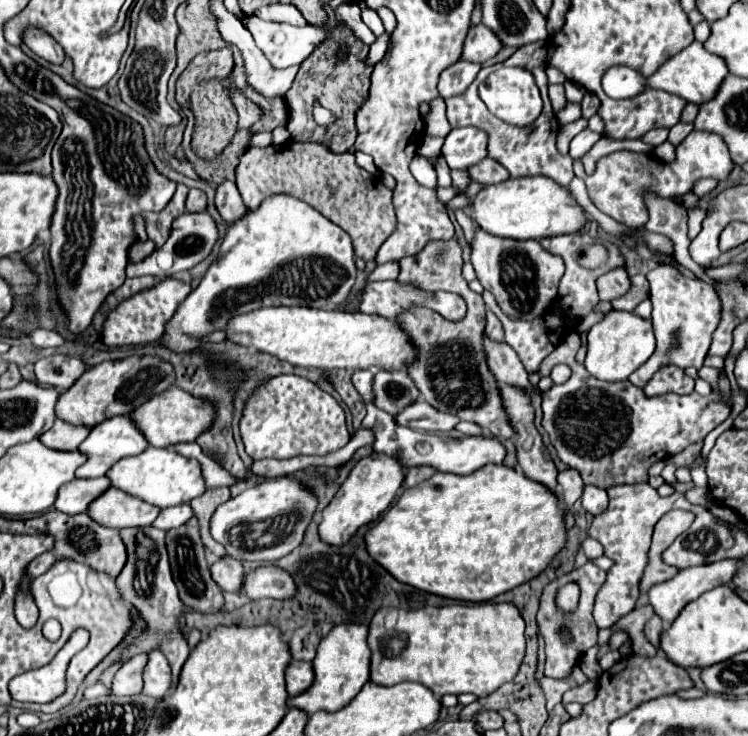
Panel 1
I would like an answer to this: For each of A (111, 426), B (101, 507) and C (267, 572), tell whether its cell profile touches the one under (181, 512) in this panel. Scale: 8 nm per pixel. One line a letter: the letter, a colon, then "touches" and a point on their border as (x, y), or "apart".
A: apart
B: touches (156, 517)
C: apart

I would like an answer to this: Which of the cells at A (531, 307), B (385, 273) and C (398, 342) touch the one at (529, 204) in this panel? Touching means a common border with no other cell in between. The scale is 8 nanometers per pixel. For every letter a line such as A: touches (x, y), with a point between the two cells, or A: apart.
A: touches (507, 238)
B: apart
C: apart

